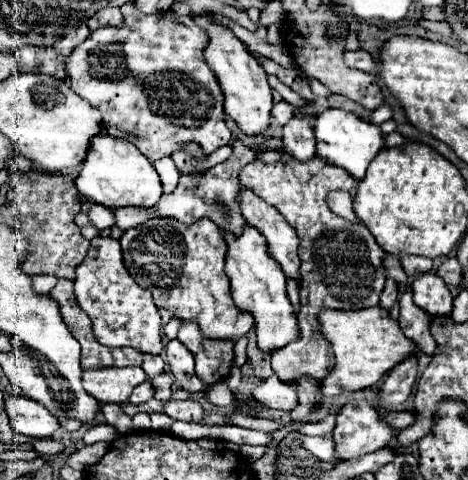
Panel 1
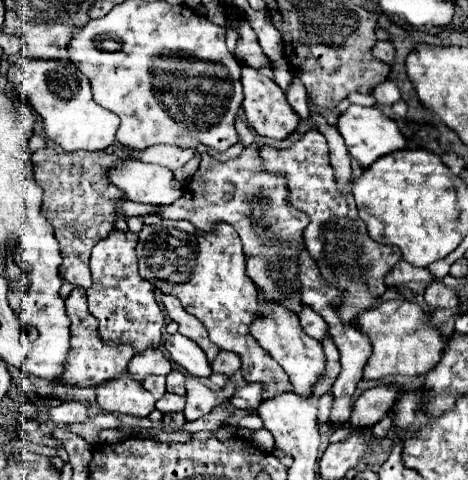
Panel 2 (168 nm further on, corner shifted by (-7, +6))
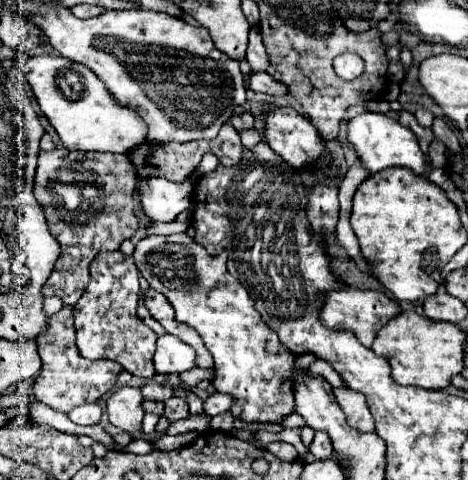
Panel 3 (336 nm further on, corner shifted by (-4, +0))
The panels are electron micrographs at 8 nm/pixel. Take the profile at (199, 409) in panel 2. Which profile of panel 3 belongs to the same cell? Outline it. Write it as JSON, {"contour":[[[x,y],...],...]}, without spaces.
{"contour":[[[201,412],[201,414],[190,415],[185,420],[179,420],[179,422],[173,422],[169,424],[167,428],[167,434],[171,436],[177,436],[177,434],[185,434],[185,432],[205,432],[209,428],[209,422],[211,422],[211,416],[207,412]]]}

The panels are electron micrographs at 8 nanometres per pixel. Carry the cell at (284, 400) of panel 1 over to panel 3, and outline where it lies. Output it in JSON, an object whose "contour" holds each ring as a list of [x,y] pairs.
{"contour":[[[213,394],[213,396],[209,396],[209,398],[205,400],[203,408],[205,408],[207,414],[217,416],[217,414],[229,412],[231,406],[233,406],[233,402],[235,402],[235,398],[229,396],[229,394]]]}

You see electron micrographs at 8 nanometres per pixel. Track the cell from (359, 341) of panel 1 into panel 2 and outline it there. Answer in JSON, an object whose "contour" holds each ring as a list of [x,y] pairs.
{"contour":[[[388,300],[378,306],[360,312],[358,328],[372,340],[372,356],[364,368],[364,380],[376,380],[388,374],[422,376],[434,370],[442,352],[448,346],[448,338],[438,326],[428,324],[424,308],[408,300]]]}

